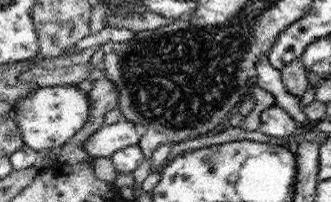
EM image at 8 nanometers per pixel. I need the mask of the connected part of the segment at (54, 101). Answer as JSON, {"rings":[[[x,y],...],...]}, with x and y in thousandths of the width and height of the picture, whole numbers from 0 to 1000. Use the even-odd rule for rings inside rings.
{"rings":[[[230,421],[127,431],[109,441],[73,490],[48,510],[48,614],[69,658],[73,713],[109,748],[151,743],[181,733],[199,703],[211,698],[230,658],[266,604],[269,550],[278,540],[278,510],[266,485],[266,460],[248,455]]]}

